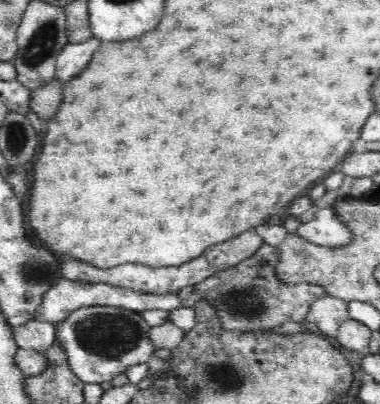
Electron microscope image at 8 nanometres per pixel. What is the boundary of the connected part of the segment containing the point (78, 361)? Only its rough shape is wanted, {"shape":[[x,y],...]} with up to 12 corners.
{"shape":[[93,306],[55,327],[83,383],[109,384],[157,347],[141,313]]}

